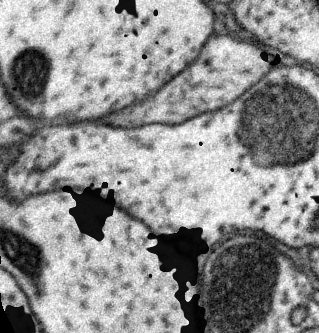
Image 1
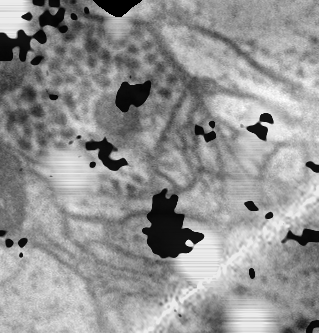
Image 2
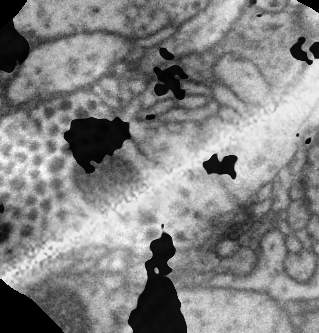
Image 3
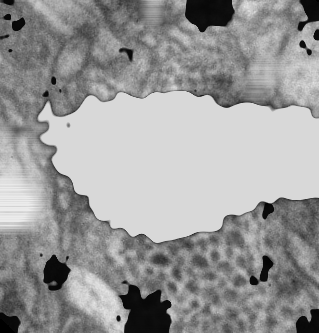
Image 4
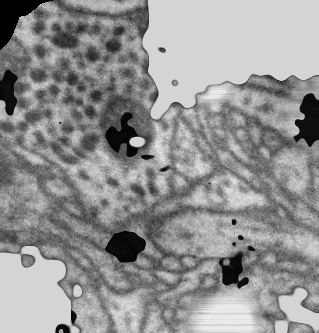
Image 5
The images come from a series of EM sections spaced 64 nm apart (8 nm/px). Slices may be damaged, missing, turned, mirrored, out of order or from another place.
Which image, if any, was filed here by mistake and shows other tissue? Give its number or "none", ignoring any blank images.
1

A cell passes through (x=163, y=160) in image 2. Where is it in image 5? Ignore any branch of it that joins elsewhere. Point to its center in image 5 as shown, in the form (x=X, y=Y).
(x=191, y=162)

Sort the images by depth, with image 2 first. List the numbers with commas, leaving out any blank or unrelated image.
2, 5, 3, 4

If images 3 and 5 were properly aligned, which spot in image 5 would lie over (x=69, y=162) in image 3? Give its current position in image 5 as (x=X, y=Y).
(x=119, y=97)

